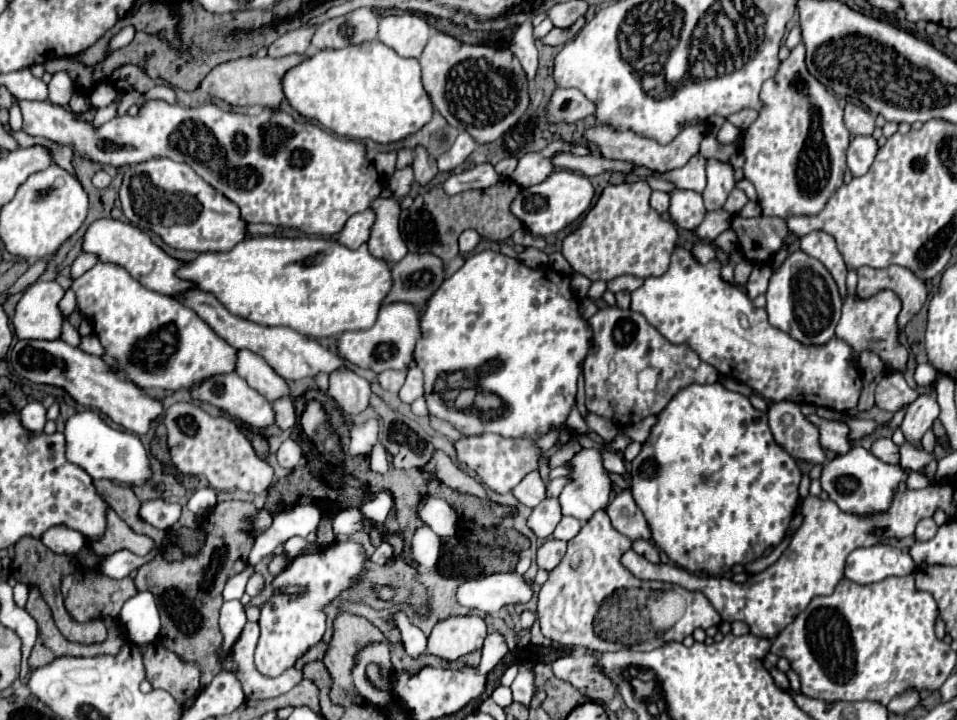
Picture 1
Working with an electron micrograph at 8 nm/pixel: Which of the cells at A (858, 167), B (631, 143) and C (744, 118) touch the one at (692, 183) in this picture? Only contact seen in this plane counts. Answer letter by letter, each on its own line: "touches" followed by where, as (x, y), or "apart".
A: apart
B: touches (678, 168)
C: apart

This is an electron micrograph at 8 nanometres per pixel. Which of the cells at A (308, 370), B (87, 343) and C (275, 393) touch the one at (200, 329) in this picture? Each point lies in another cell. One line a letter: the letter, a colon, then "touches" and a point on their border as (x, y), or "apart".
A: touches (206, 323)
B: touches (100, 343)
C: touches (236, 360)

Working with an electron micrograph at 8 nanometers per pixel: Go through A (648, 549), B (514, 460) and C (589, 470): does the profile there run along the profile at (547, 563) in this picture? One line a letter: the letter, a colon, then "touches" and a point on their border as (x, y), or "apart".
A: apart
B: apart
C: apart

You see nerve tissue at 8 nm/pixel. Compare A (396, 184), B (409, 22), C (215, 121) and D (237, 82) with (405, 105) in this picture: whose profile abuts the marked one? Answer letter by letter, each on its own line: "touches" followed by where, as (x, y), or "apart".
A: apart
B: touches (395, 50)
C: touches (332, 132)
D: touches (285, 73)

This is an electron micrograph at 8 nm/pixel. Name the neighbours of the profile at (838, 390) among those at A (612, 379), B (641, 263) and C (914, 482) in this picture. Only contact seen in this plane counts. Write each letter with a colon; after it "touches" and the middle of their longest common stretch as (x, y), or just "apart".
A: touches (675, 342)
B: touches (667, 269)
C: apart

